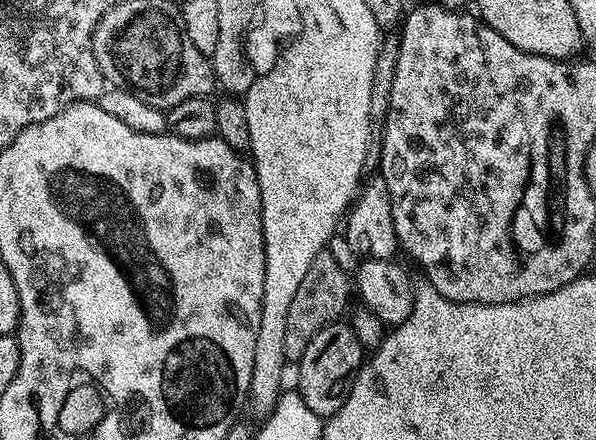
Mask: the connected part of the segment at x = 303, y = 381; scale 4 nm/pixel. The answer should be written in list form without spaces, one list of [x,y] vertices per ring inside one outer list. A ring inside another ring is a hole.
[[[338,319],[331,322],[327,327],[323,327],[307,343],[307,351],[303,351],[301,360],[296,362],[297,385],[296,392],[301,394],[303,403],[315,411],[323,419],[328,419],[347,403],[347,395],[351,391],[353,381],[363,364],[363,346],[355,335],[352,324]],[[362,353],[362,357],[361,357]]]

